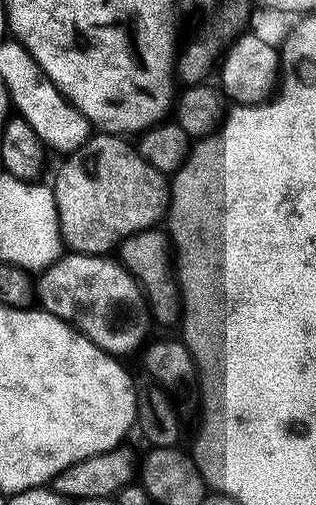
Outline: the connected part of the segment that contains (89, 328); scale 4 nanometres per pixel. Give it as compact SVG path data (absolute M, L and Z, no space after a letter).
M64 254L50 267L43 269L35 281L39 307L54 314L60 320L71 324L78 332L91 338L103 352L117 358L124 358L144 340L144 320L146 321L146 297L136 279L126 271L119 259L107 255L86 256L83 254Z

